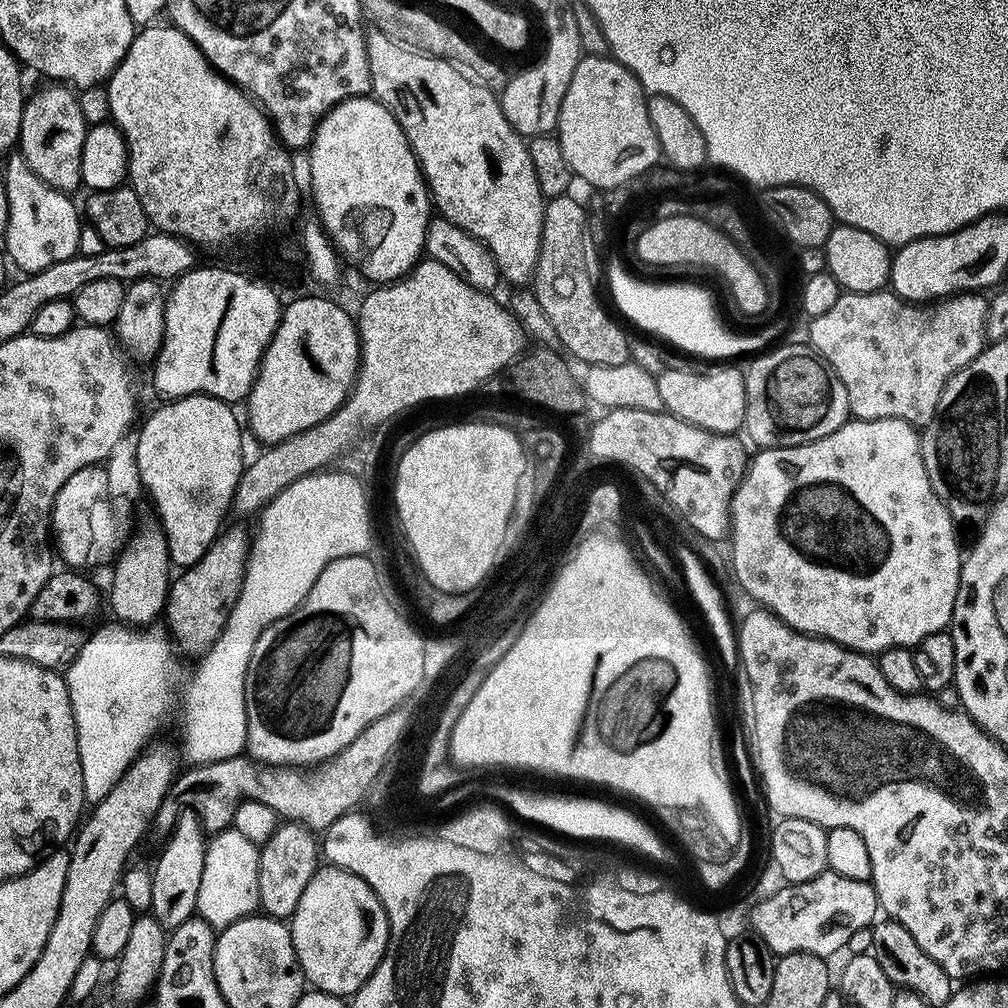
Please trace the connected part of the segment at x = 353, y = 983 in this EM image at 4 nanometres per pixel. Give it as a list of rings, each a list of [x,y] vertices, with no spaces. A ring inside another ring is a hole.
[[[321,866],[290,917],[292,941],[304,979],[317,992],[351,998],[389,951],[390,927],[378,894],[358,874]]]

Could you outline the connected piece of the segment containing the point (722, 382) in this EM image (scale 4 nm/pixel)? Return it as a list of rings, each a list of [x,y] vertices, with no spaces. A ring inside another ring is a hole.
[[[667,367],[656,376],[664,408],[674,415],[714,433],[737,433],[745,420],[745,380],[738,367],[714,374],[698,374]]]

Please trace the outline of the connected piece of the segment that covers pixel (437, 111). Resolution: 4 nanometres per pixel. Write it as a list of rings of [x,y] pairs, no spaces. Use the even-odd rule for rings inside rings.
[[[373,27],[367,33],[366,46],[371,95],[394,114],[398,126],[406,134],[428,185],[435,211],[484,243],[494,254],[496,267],[508,284],[527,285],[536,275],[546,198],[538,186],[538,174],[534,172],[534,162],[530,162],[525,137],[506,122],[499,95],[449,60],[431,56],[428,52],[417,52],[415,48],[390,38],[381,28]]]

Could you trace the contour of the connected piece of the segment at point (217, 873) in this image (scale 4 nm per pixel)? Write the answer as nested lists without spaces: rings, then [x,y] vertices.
[[[235,830],[215,833],[204,849],[202,882],[198,886],[196,911],[213,930],[229,928],[234,922],[253,915],[260,908],[258,894],[259,847]]]

